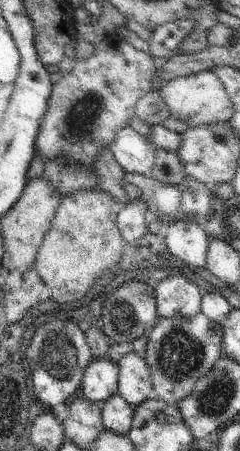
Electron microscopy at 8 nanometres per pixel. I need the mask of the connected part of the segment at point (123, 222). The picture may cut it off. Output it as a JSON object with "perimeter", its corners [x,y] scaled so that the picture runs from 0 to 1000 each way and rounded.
{"perimeter":[[[592,428],[575,430],[567,448],[508,455],[488,475],[483,497],[500,519],[525,539],[563,541],[596,537],[604,521],[617,517],[617,499],[604,492],[604,479],[617,470],[617,452],[588,443]]]}

